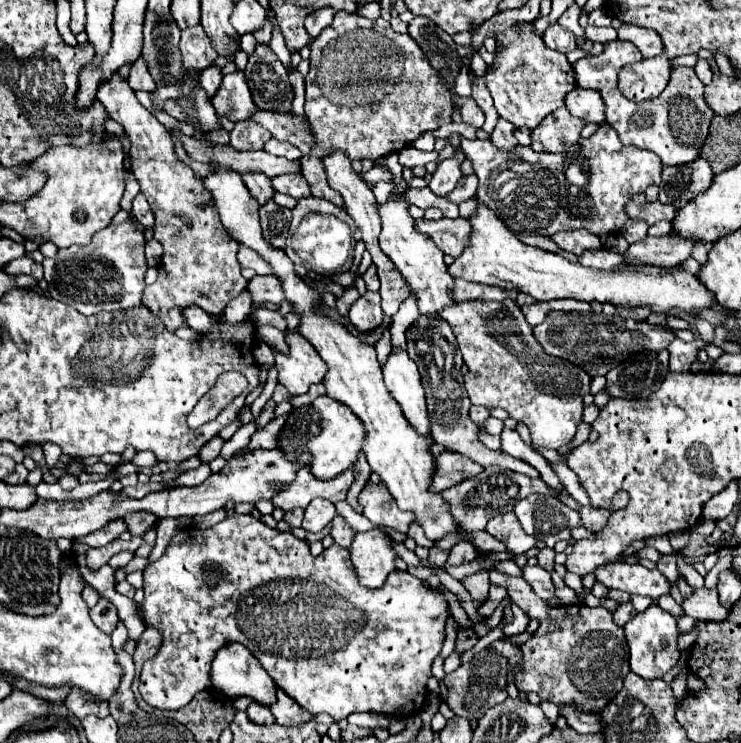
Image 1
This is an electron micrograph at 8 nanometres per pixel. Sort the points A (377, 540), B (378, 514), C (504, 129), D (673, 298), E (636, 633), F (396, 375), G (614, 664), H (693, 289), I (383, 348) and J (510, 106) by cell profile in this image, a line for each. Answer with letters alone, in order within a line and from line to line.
A
B
C
D H
E
F
G
I
J

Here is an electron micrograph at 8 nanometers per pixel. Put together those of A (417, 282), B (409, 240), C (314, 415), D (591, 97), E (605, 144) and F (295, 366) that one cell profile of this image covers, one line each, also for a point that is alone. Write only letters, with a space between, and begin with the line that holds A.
A B
C
D
E
F

